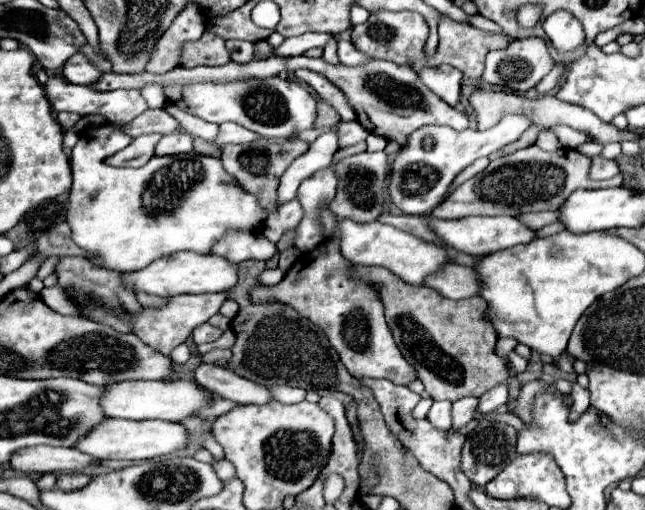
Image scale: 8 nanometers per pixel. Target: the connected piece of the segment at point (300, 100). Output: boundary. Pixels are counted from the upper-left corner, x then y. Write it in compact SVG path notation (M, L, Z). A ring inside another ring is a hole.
M277 76L217 86L207 82L183 86L179 104L185 106L197 118L203 118L213 124L223 124L231 120L263 138L295 138L299 132L315 128L317 116L317 100L313 98L313 94L297 82L281 80Z

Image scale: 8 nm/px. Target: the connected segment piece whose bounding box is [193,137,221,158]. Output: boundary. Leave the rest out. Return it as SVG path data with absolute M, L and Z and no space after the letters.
M193 137L193 147L197 154L208 155L216 158L220 158L221 156L221 151L214 149L212 143L206 142L198 137Z

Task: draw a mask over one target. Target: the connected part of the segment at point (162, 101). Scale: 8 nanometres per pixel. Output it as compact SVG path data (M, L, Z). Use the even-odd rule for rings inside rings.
M149 85L141 90L142 96L147 100L149 108L162 108L168 102L164 90L159 85Z

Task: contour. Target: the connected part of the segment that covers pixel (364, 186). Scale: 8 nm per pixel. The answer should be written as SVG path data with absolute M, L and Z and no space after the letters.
M363 152L351 158L343 158L335 164L335 172L339 178L337 186L337 196L331 200L329 210L337 214L339 218L351 218L355 222L371 222L375 220L385 206L387 198L387 156L385 152Z

